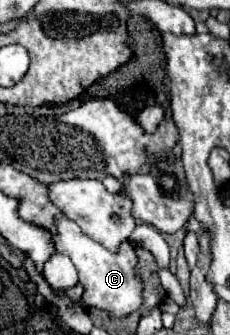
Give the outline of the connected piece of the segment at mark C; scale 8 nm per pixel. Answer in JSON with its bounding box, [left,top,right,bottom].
[51,218,143,318]

